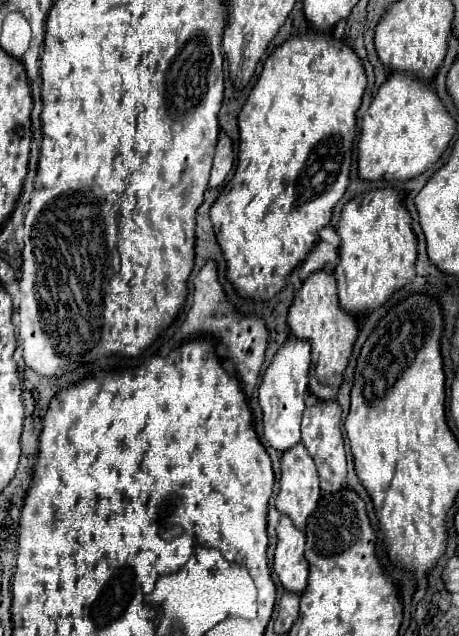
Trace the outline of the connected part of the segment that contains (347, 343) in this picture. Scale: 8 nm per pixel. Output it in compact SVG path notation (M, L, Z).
M326 271L312 273L302 289L296 293L294 303L288 311L288 329L290 335L310 343L312 363L308 371L308 389L320 401L334 401L342 383L342 373L352 355L354 341L358 337L358 325L352 315L344 315L336 303L336 279Z

